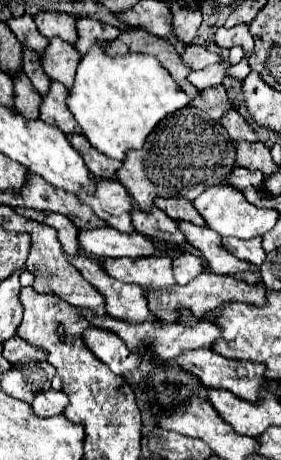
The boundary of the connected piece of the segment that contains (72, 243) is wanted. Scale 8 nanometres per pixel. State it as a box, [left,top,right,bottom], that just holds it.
[16,209,80,255]

